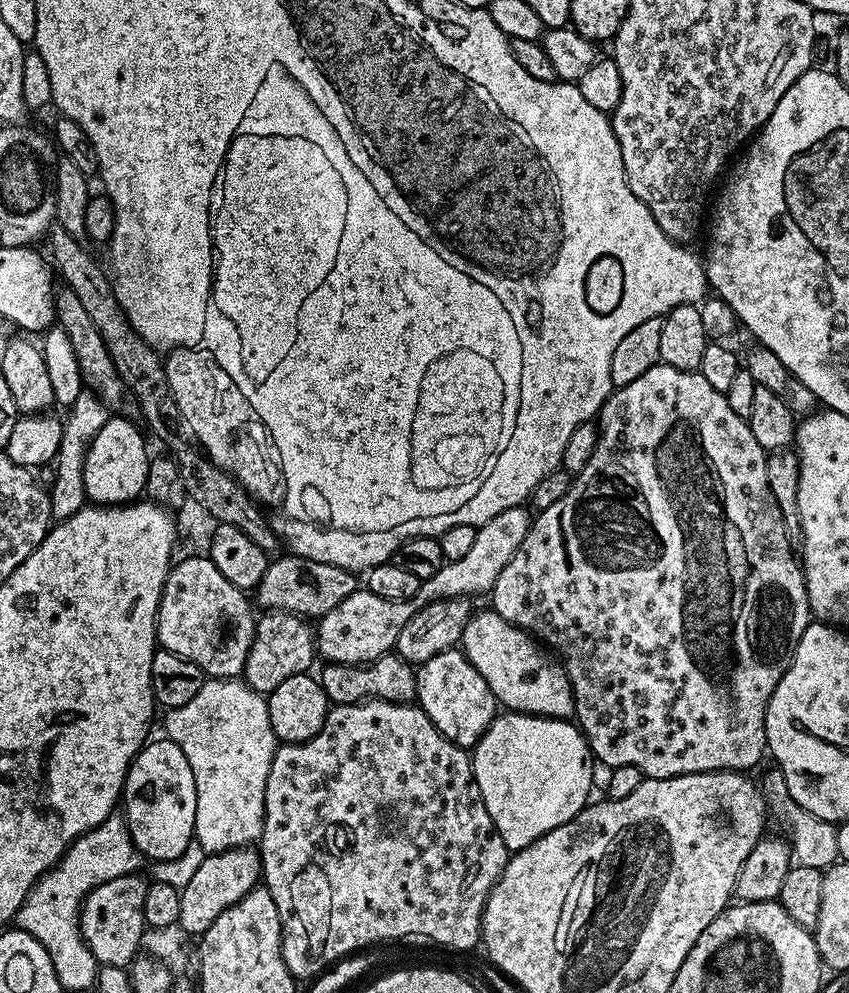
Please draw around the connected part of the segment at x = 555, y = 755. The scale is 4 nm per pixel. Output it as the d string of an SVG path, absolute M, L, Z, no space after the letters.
M505 711L492 721L470 755L482 802L486 802L490 822L494 822L498 834L502 834L502 842L509 853L520 852L542 838L542 834L550 834L550 830L570 822L570 818L577 816L589 803L588 795L594 789L594 757L583 731L571 719L555 720L549 716L531 716L528 712Z

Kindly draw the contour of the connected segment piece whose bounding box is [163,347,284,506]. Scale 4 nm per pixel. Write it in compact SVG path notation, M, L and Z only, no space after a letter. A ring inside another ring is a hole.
M199 347L171 349L163 362L164 373L187 431L195 437L208 459L217 468L229 472L261 505L283 505L284 475L276 449L268 439L266 426L258 414L254 414L254 406L246 402L230 374L218 366L208 351Z

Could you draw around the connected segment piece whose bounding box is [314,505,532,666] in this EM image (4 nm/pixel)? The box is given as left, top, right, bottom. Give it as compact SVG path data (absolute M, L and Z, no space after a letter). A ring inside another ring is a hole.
M523 505L508 507L501 514L494 515L490 521L477 527L473 548L469 549L469 553L458 560L447 561L433 577L421 580L420 589L414 598L390 602L367 590L350 594L325 616L319 617L314 628L317 653L321 657L325 656L325 661L334 664L357 666L371 664L379 656L389 655L395 649L402 628L428 604L440 599L470 598L472 594L489 593L496 585L498 575L525 540L531 521L531 511Z

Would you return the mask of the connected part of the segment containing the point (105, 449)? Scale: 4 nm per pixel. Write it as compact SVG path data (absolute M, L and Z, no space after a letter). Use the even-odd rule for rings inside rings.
M112 416L88 444L84 454L83 484L85 497L91 503L98 506L119 506L133 503L143 495L150 454L147 454L145 448L145 433L141 432L126 416Z

